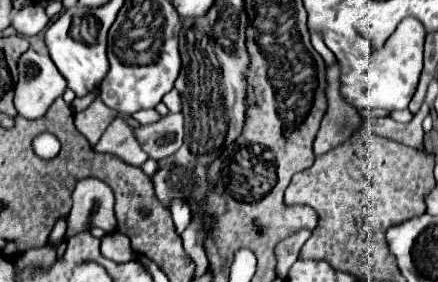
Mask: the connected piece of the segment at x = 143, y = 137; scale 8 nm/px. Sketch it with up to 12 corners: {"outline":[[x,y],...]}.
{"outline":[[168,114],[134,128],[150,158],[160,160],[180,148],[184,118]]}

